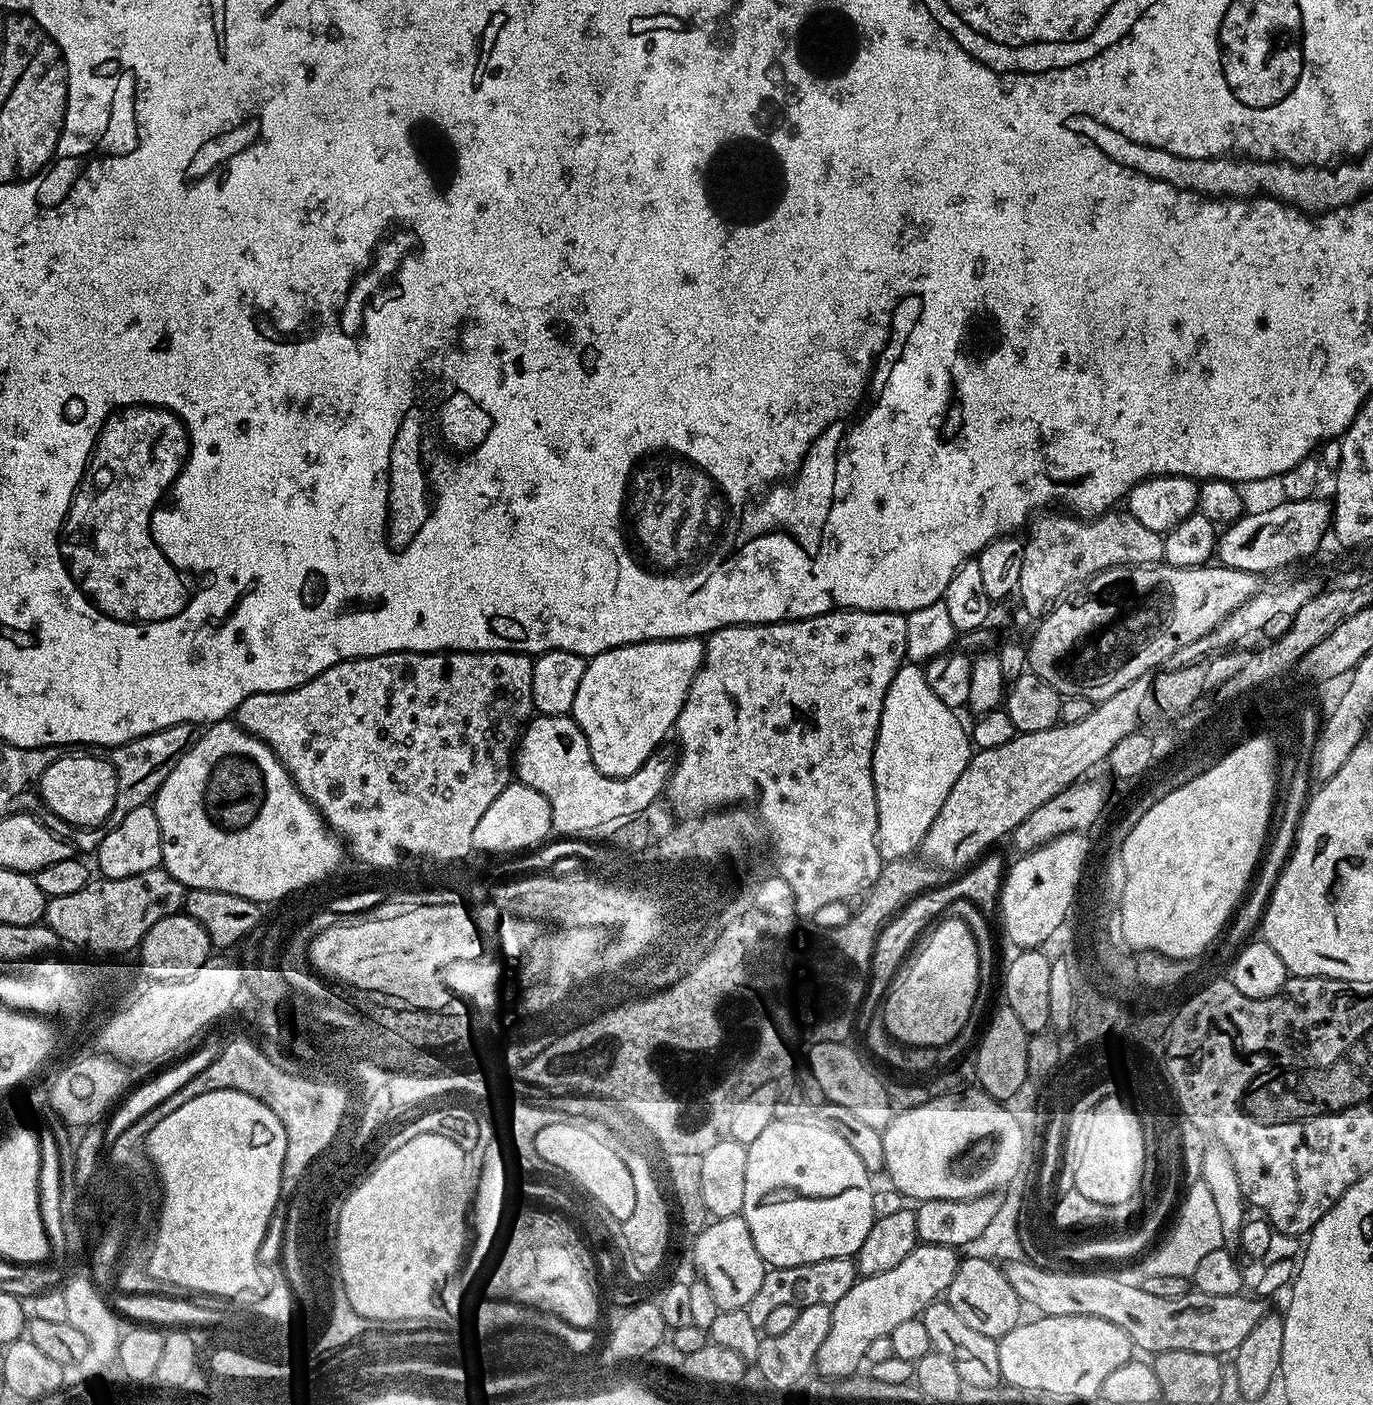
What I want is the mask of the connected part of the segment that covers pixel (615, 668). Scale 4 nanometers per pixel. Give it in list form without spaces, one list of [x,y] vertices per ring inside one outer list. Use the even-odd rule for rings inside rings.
[[[695,636],[627,644],[621,648],[606,650],[588,660],[586,674],[582,674],[582,683],[578,686],[578,694],[574,694],[574,706],[570,715],[582,734],[586,734],[590,758],[594,766],[602,770],[602,774],[610,778],[626,778],[634,774],[663,745],[660,743],[667,736],[669,739],[690,686],[700,672],[702,661],[704,640]]]

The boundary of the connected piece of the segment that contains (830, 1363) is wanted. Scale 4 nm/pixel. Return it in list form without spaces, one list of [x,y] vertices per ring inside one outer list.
[[[917,1243],[914,1250],[910,1250],[910,1254],[906,1254],[906,1258],[902,1258],[902,1262],[898,1262],[898,1266],[894,1266],[891,1270],[885,1270],[883,1274],[874,1274],[873,1276],[860,1276],[854,1286],[850,1286],[850,1290],[846,1290],[846,1295],[843,1298],[838,1298],[838,1302],[832,1305],[832,1321],[830,1322],[830,1334],[826,1336],[826,1342],[822,1342],[822,1350],[818,1350],[818,1358],[816,1359],[815,1371],[821,1372],[821,1377],[831,1378],[834,1376],[851,1376],[857,1371],[856,1368],[861,1363],[865,1363],[868,1351],[870,1350],[870,1342],[874,1342],[874,1338],[882,1338],[883,1336],[891,1336],[892,1331],[900,1325],[901,1322],[910,1322],[917,1319],[924,1311],[928,1304],[935,1304],[947,1293],[950,1282],[954,1278],[954,1274],[958,1270],[961,1257],[958,1255],[957,1249],[948,1248],[945,1244],[921,1244]]]

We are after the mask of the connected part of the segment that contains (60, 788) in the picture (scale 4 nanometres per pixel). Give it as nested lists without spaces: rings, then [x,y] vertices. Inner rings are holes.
[[[61,755],[54,763],[40,775],[36,784],[37,793],[45,803],[45,809],[54,813],[54,815],[68,821],[74,828],[98,828],[106,821],[110,813],[113,812],[114,802],[117,801],[117,776],[116,769],[109,759],[98,758],[96,756],[68,756]]]

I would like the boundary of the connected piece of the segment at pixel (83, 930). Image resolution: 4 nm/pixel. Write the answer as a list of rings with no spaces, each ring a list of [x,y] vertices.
[[[163,866],[154,870],[146,870],[142,874],[134,874],[130,878],[105,880],[92,878],[78,894],[62,894],[49,899],[44,909],[43,923],[60,936],[65,945],[73,944],[76,948],[89,948],[92,952],[128,952],[139,949],[145,934],[158,922],[167,916],[175,916],[183,909],[184,885],[178,883]]]

